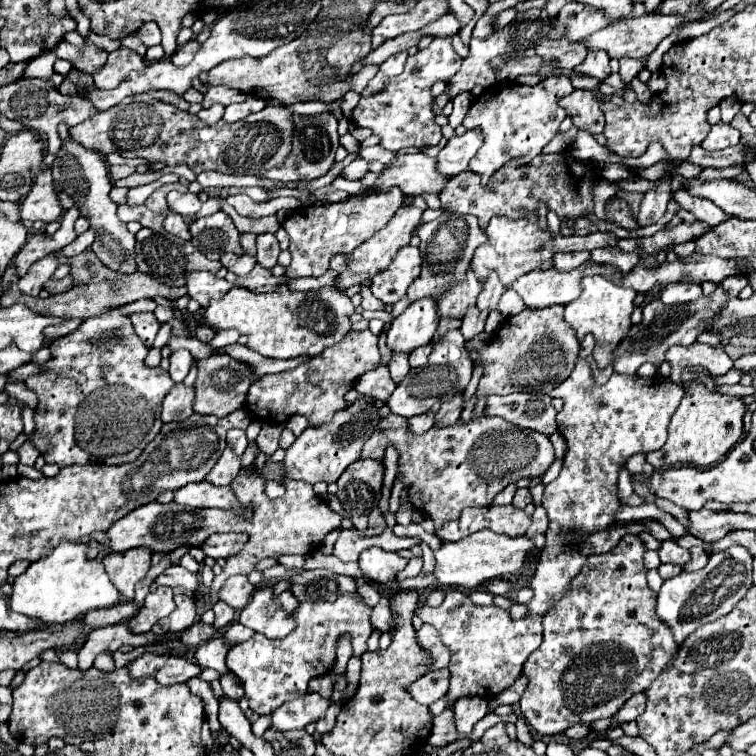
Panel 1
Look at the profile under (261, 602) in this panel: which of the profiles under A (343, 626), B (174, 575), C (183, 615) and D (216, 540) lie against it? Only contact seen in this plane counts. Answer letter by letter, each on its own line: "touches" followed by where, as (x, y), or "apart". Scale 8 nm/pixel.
A: touches (283, 636)
B: apart
C: apart
D: apart

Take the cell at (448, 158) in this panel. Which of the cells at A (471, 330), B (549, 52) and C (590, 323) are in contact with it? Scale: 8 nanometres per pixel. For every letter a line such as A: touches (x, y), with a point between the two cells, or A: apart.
A: apart
B: apart
C: apart

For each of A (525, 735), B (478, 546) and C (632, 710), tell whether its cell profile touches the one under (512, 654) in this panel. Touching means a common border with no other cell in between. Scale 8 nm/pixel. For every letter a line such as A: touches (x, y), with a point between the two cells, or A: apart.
A: apart
B: touches (457, 589)
C: apart

